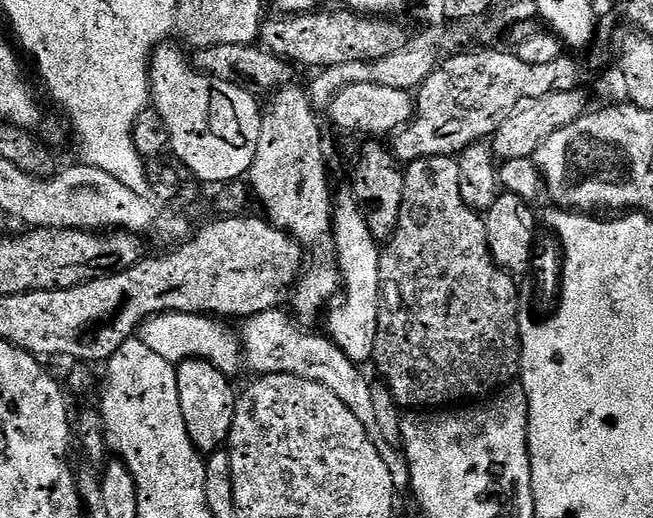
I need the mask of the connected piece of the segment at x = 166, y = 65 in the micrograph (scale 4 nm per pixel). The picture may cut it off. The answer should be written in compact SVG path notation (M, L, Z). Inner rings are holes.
M165 42L152 53L150 100L162 122L166 122L166 130L172 139L171 155L181 160L196 175L197 180L205 185L223 186L239 181L252 167L254 154L258 150L262 108L261 105L256 105L257 97L230 82L213 80L205 72L196 71L193 61L189 57L187 60L178 49L171 48L170 45L171 43Z

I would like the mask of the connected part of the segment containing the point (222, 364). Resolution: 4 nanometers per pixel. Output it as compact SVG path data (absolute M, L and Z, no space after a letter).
M164 312L161 316L151 316L138 329L138 339L154 354L166 358L166 362L179 365L184 360L205 360L229 378L236 378L240 367L245 367L244 350L239 335L227 328L227 323L210 316L195 316L185 312Z

